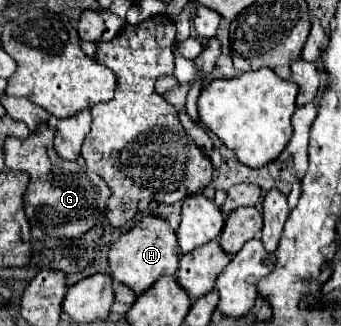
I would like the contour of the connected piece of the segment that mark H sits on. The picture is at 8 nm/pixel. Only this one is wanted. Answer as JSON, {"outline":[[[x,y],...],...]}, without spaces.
{"outline":[[[144,214],[140,222],[134,224],[128,232],[124,232],[108,252],[112,278],[132,288],[136,294],[146,292],[158,276],[174,276],[178,270],[180,260],[180,248],[176,240],[176,230],[168,224],[166,218],[156,214]]]}

